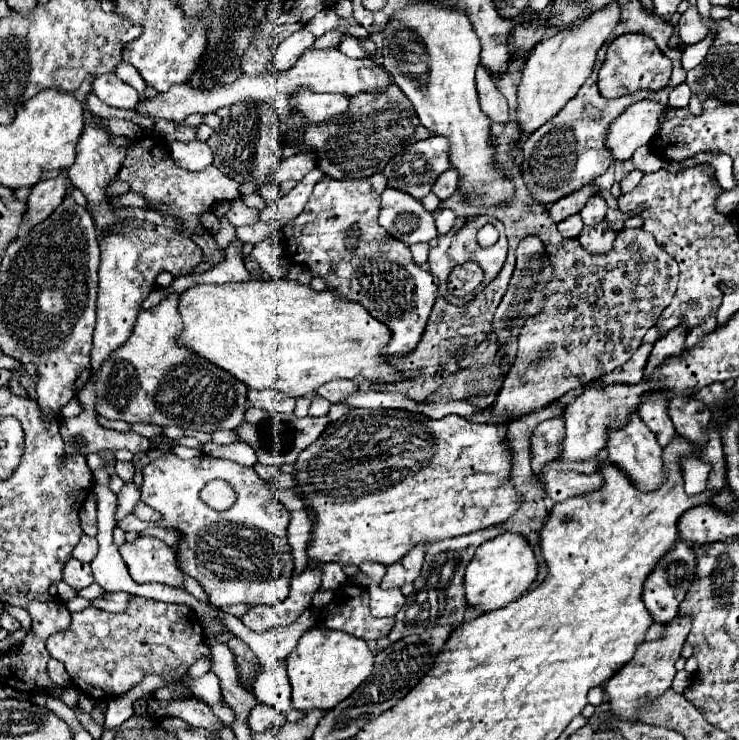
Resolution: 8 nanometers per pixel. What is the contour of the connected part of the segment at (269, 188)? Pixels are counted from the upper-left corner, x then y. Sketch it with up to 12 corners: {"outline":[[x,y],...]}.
{"outline":[[263,184],[257,192],[267,204],[283,196],[279,186]]}

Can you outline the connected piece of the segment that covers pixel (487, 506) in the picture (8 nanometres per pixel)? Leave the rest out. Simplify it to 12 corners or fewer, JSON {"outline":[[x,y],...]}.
{"outline":[[353,408],[295,462],[311,562],[503,524],[499,424]]}

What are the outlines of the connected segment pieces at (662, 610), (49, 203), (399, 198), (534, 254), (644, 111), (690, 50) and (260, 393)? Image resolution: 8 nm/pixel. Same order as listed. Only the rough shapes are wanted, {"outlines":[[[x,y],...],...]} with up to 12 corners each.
{"outlines":[[[679,542],[647,578],[643,602],[667,624],[695,582],[693,548]],[[67,170],[31,188],[27,214],[43,222],[67,196]],[[385,188],[379,224],[405,244],[437,236],[431,212]],[[535,236],[517,246],[493,334],[515,362],[517,336],[541,312],[553,274]],[[641,100],[615,118],[613,158],[629,160],[649,144],[665,110]],[[711,36],[683,48],[683,70],[703,62]],[[249,390],[249,406],[291,414],[295,400],[277,390]]]}

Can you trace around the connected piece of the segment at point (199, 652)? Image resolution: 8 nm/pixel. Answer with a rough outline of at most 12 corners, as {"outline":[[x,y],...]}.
{"outline":[[133,596],[47,638],[95,700],[211,656],[191,608]]}

